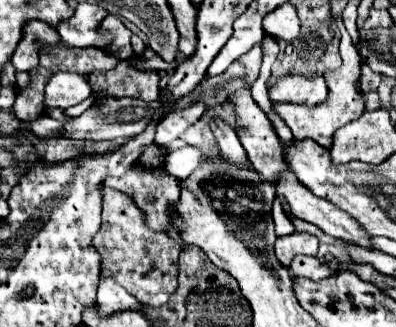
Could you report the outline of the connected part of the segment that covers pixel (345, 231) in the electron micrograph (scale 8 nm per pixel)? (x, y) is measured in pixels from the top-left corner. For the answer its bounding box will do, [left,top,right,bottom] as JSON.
[276,173,374,249]

